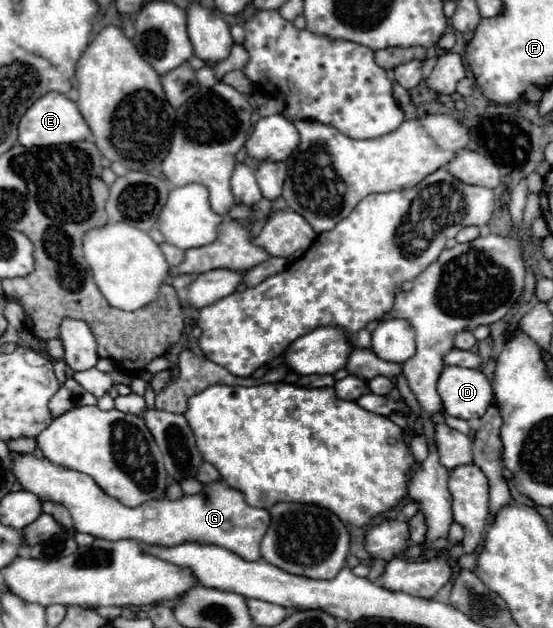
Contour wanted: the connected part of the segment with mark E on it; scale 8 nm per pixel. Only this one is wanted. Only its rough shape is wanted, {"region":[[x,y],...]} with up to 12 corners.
{"region":[[54,91],[18,123],[18,143],[48,147],[92,139],[76,103]]}

